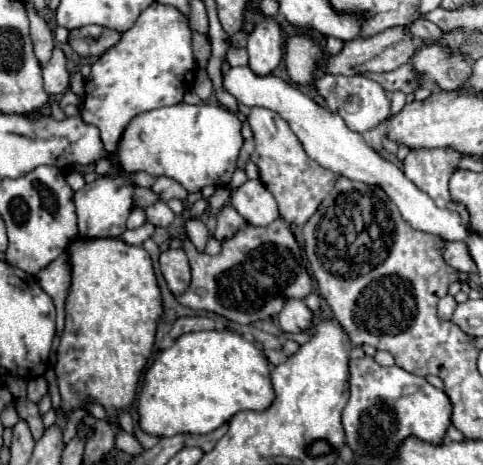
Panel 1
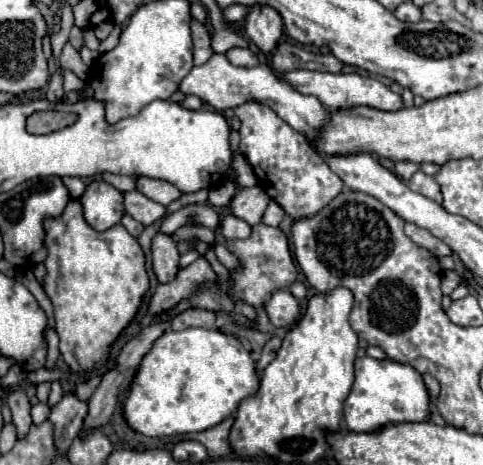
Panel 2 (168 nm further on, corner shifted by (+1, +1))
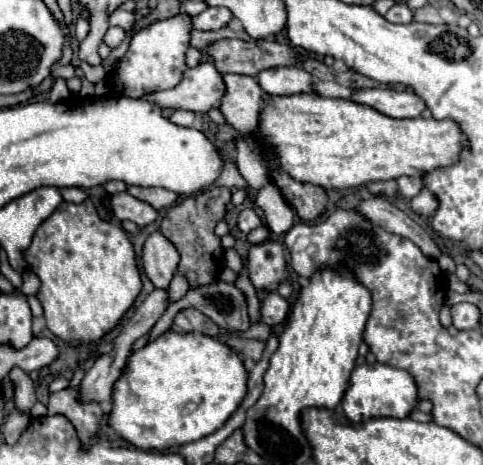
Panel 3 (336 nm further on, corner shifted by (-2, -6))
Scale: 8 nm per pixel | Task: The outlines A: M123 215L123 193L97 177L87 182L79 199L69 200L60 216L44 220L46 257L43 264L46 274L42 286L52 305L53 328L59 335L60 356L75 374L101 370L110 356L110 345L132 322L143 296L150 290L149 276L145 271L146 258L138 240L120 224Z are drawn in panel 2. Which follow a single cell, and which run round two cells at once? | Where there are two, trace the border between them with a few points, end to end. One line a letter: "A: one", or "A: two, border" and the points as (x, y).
A: two, border (79, 199), (84, 219), (95, 229), (103, 230), (114, 223), (119, 223)

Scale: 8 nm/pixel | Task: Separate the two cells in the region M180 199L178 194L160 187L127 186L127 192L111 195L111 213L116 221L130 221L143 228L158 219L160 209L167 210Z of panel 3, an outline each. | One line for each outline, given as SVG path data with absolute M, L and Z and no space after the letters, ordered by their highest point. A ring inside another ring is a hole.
M127 186L127 194L142 202L149 203L155 210L173 207L181 197L173 191L160 187Z
M127 192L111 195L110 205L114 220L130 221L141 228L154 223L159 216L159 210L155 210L149 203L142 202Z

